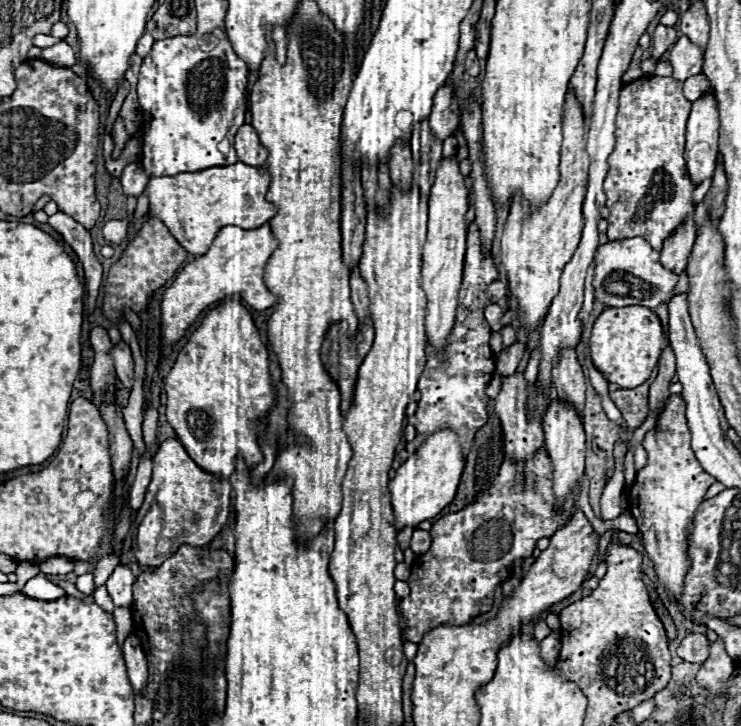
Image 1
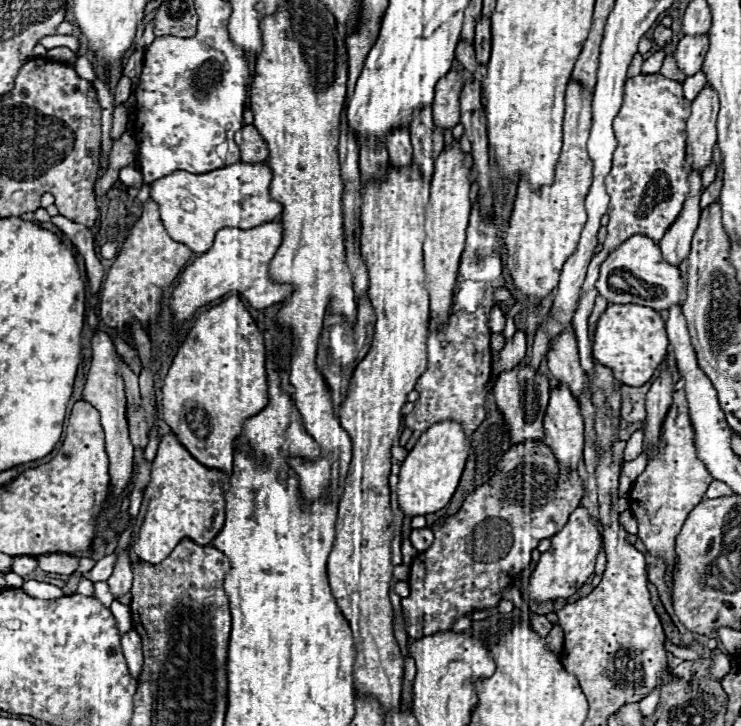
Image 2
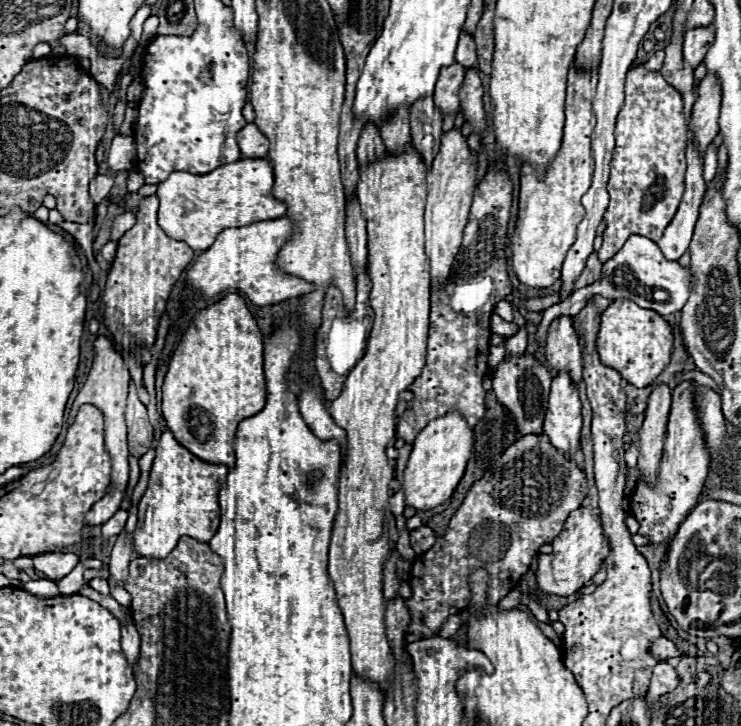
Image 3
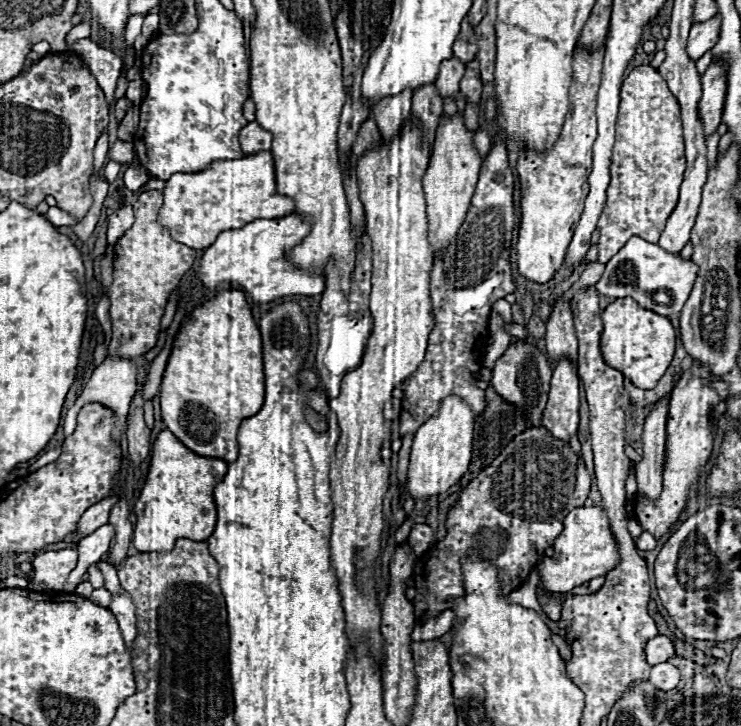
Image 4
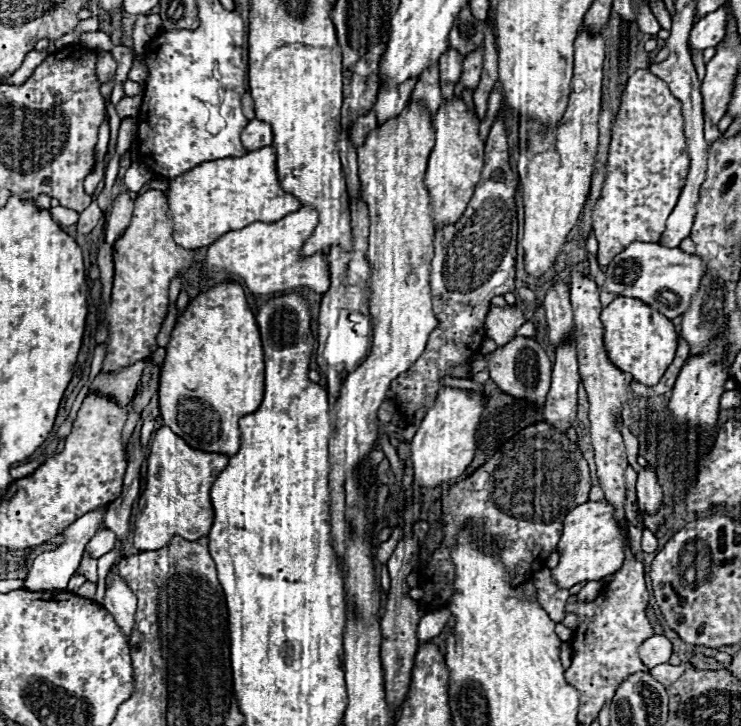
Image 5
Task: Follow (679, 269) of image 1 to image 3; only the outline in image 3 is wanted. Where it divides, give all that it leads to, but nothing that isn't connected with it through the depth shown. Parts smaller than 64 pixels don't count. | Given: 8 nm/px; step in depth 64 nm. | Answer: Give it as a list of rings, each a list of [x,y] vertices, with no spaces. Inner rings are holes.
[[[688,134],[688,140],[690,142],[688,142],[688,150],[686,150],[686,158],[688,158],[686,190],[684,190],[676,216],[672,218],[672,222],[664,230],[664,236],[658,242],[660,250],[664,252],[664,256],[668,260],[680,260],[682,254],[688,250],[692,232],[696,226],[696,218],[700,214],[698,210],[700,210],[704,192],[706,192],[706,180],[702,178],[704,162],[700,158],[700,152],[692,144],[692,134]]]

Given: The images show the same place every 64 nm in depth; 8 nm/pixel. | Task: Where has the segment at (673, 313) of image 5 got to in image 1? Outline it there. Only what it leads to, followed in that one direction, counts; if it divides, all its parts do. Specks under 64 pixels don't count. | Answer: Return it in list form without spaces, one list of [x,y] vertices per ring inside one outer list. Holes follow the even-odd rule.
[[[636,236],[636,238],[624,238],[624,240],[614,240],[600,244],[594,254],[594,290],[596,290],[596,300],[600,300],[606,306],[646,306],[646,308],[656,308],[660,302],[666,302],[668,298],[674,296],[674,286],[678,282],[678,276],[670,270],[664,270],[662,264],[658,262],[658,252],[652,250],[652,246]],[[622,272],[632,278],[636,278],[636,292],[630,292],[626,296],[614,296],[608,294],[604,288],[604,280],[614,274]]]

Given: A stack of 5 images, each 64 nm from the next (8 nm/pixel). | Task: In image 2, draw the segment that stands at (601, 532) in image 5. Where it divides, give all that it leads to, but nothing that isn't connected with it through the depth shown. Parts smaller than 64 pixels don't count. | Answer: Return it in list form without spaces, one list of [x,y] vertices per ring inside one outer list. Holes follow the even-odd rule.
[[[576,508],[570,514],[568,524],[552,536],[552,546],[548,552],[544,552],[528,580],[526,590],[522,592],[524,604],[542,604],[558,598],[572,596],[592,574],[594,574],[594,562],[602,546],[602,536],[596,530],[594,522],[590,520],[586,508]]]

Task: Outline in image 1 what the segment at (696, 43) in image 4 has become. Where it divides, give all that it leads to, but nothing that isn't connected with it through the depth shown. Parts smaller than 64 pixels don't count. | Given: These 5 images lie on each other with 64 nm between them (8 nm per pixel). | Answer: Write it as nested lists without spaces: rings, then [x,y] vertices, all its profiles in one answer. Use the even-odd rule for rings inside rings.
[[[680,36],[670,52],[668,62],[672,64],[672,76],[676,80],[686,80],[702,72],[704,58],[702,58],[702,50],[696,44],[692,44],[686,36]]]

